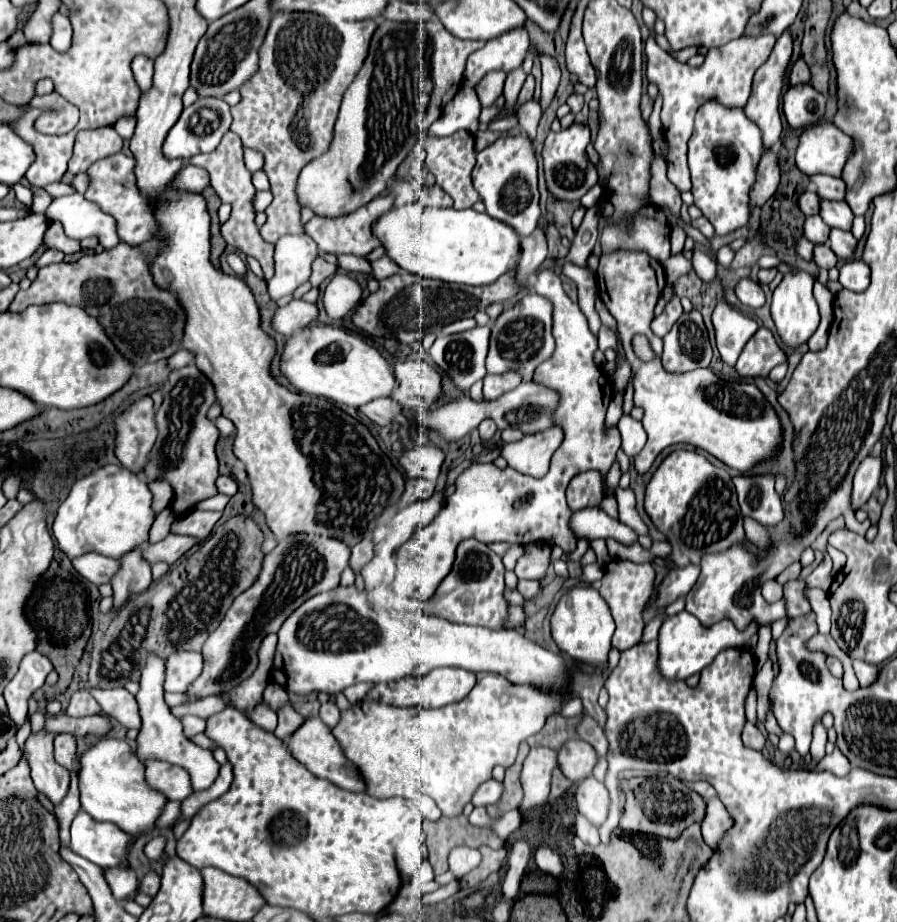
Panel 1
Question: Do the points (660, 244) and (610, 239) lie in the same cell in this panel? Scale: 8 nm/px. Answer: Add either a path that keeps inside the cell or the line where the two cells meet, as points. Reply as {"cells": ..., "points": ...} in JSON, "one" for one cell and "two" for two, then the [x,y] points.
{"cells":"one","points":[[635,243]]}

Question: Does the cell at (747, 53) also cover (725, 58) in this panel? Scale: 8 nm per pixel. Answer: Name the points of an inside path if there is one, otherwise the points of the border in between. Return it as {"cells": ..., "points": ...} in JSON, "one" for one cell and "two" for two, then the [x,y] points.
{"cells":"one","points":[[736,57]]}

